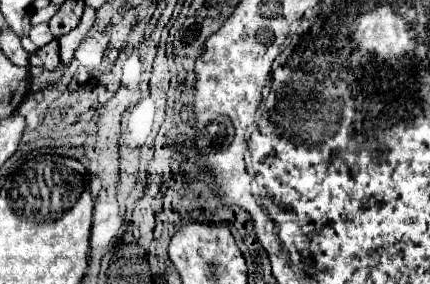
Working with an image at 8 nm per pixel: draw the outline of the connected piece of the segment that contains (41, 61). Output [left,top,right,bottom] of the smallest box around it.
[30,40,60,70]

